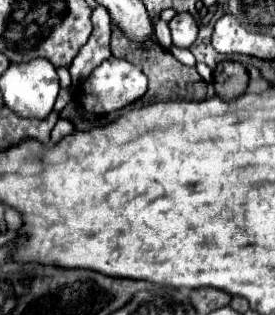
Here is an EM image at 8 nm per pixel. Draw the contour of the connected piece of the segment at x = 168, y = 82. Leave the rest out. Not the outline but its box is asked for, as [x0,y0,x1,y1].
[110,23,208,105]

